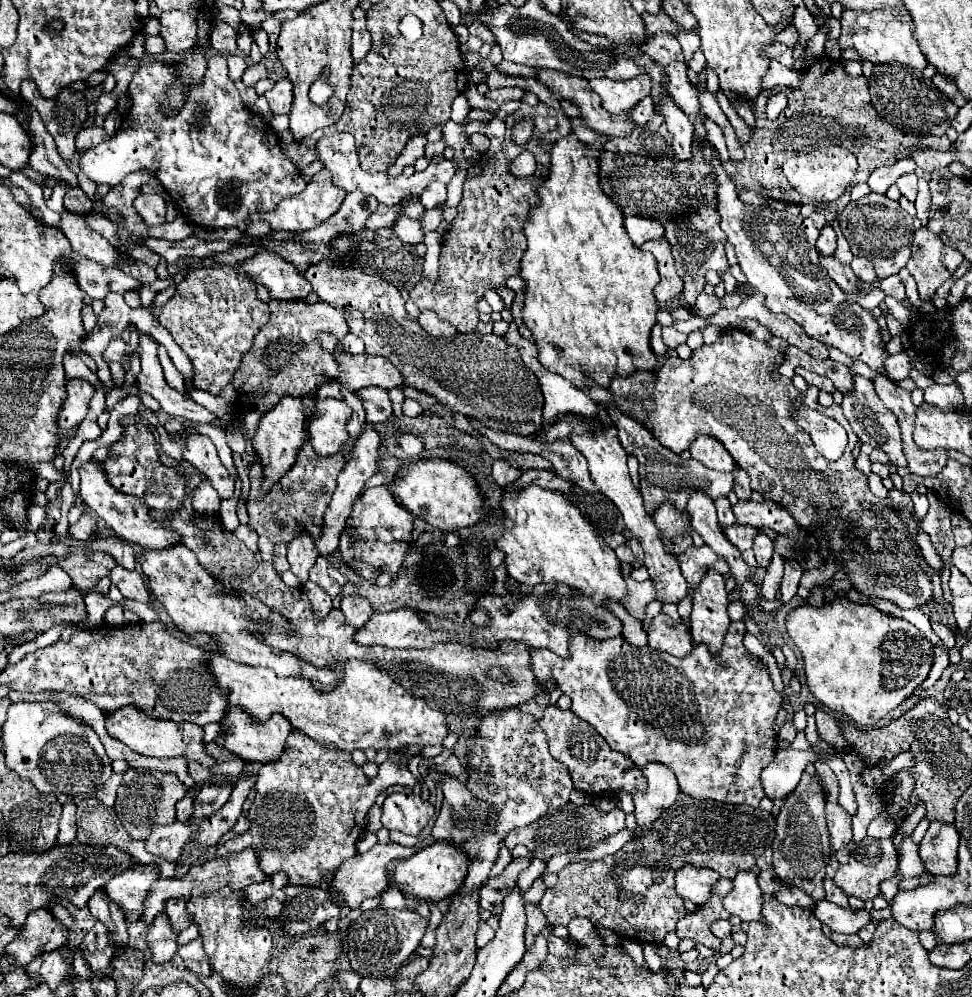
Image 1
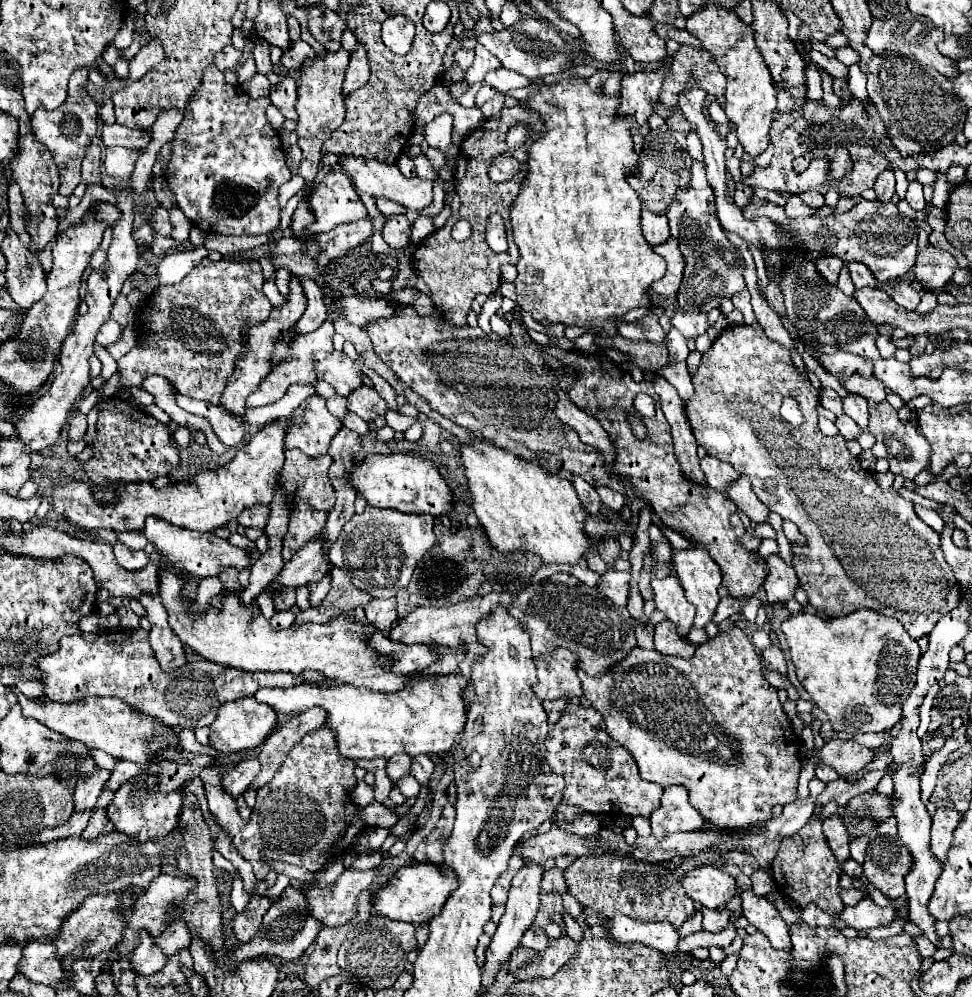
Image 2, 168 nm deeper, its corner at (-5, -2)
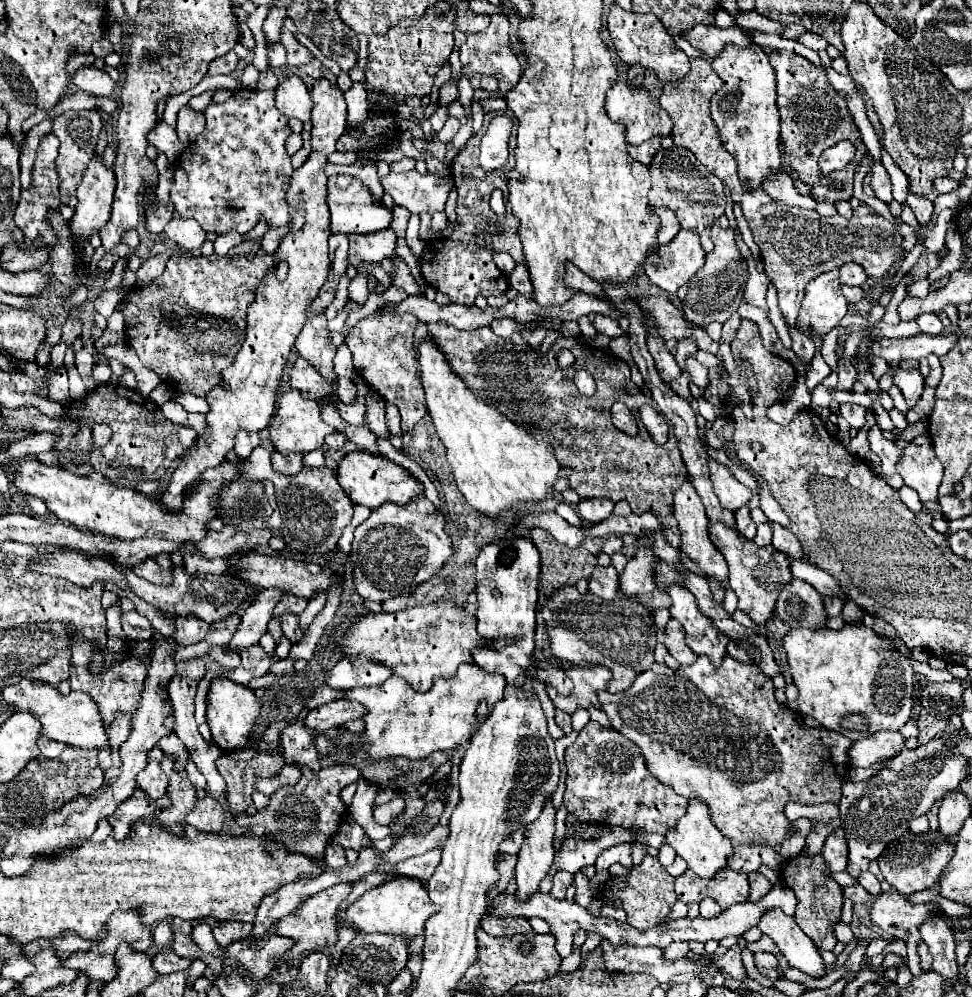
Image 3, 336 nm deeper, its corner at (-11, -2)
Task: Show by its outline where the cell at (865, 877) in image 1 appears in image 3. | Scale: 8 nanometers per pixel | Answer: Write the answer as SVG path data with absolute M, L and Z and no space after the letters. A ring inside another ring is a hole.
M932 830L922 832L922 834L906 832L902 838L888 844L888 848L878 858L878 864L884 874L884 880L890 886L894 886L900 894L910 896L920 890L936 888L940 882L942 870L950 862L952 856L954 856L954 840L952 838L946 838L944 834L932 832Z

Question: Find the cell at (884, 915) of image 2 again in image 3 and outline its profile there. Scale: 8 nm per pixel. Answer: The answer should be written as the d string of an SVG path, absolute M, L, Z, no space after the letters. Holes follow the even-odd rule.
M890 888L888 892L882 892L870 910L870 918L876 926L892 934L894 938L900 938L906 942L908 946L906 958L914 976L922 972L920 958L918 958L920 924L932 914L940 914L940 908L936 908L934 904L910 904L906 896L898 894L898 890L894 888Z

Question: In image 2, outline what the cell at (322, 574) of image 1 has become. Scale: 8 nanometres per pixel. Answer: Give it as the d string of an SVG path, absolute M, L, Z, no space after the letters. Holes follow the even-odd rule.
M324 576L320 582L312 582L310 586L310 606L318 606L330 590L330 576Z

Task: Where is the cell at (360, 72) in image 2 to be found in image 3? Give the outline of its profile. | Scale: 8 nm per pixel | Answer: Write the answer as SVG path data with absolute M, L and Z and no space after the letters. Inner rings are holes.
M354 82L354 86L344 92L346 104L348 104L348 122L346 122L346 130L358 130L358 126L362 126L362 122L366 120L366 110L368 110L368 100L366 100L366 90L362 84Z

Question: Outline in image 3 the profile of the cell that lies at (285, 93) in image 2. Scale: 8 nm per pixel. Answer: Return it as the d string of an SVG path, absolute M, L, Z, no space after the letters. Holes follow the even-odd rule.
M292 74L278 84L276 106L288 118L298 118L302 122L310 120L310 110L312 110L310 90L300 76Z

